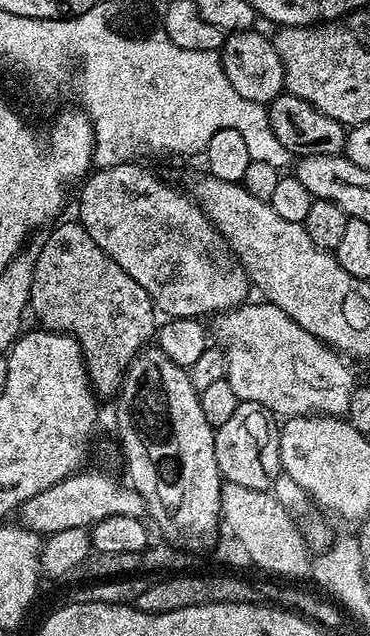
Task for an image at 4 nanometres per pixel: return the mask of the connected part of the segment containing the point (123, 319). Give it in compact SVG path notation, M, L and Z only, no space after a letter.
M78 221L54 227L46 232L47 240L42 240L39 248L33 269L30 310L39 318L40 328L62 331L79 342L91 390L96 396L114 396L131 362L155 338L155 303L149 293L85 233Z

